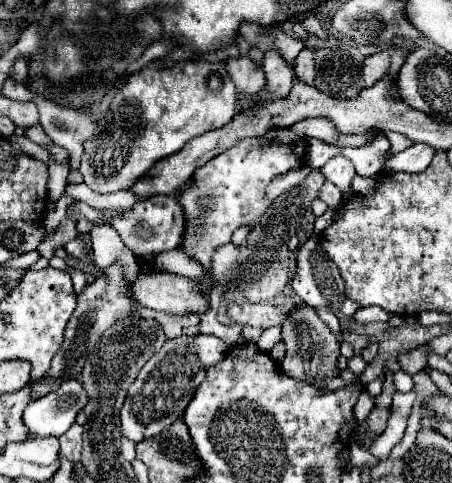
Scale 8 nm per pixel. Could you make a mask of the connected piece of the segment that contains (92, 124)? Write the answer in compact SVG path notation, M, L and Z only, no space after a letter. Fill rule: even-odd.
M37 99L37 109L47 137L55 145L69 151L69 169L77 171L79 159L83 155L83 143L95 133L99 121L93 119L91 113L67 111L65 107L55 107L53 103L43 103L41 99Z

